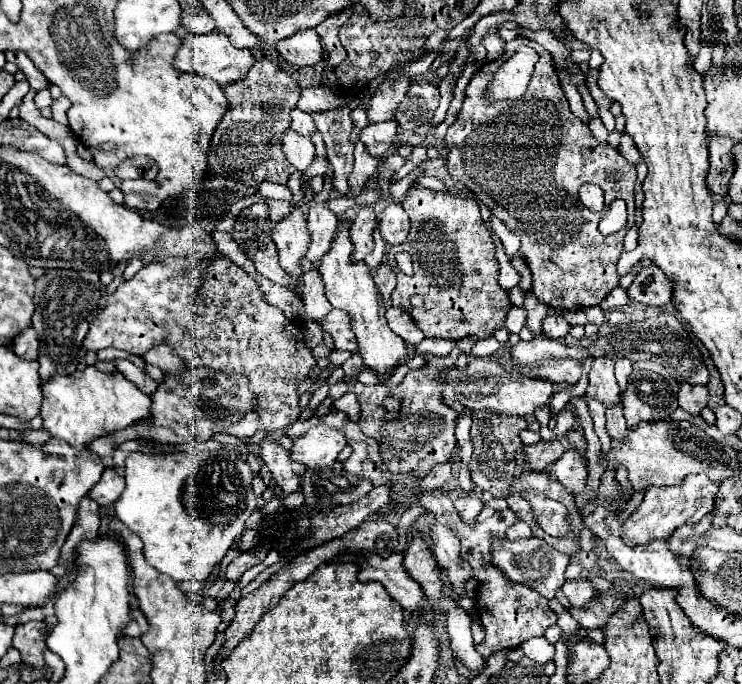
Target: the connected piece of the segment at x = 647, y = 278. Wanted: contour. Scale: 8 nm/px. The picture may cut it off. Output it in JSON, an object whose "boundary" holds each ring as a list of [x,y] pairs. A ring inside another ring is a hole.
{"boundary":[[[652,264],[640,270],[640,274],[628,288],[628,296],[642,304],[664,306],[672,300],[672,288],[674,288],[672,280],[668,280],[666,274]]]}

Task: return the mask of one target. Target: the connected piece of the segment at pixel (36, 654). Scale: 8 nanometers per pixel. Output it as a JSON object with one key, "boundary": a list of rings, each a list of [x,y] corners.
{"boundary":[[[42,622],[20,624],[14,630],[14,648],[20,650],[22,662],[30,668],[44,668],[44,648],[46,636],[42,634]]]}

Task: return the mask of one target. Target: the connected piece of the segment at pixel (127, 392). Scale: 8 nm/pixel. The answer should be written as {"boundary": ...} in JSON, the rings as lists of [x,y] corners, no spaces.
{"boundary":[[[88,366],[86,370],[72,376],[54,376],[50,382],[42,384],[42,394],[44,400],[40,414],[44,418],[44,430],[48,430],[52,438],[66,440],[70,446],[80,450],[86,450],[88,442],[92,442],[94,438],[146,420],[148,406],[152,404],[152,400],[120,372],[110,376],[96,370],[94,366]]]}

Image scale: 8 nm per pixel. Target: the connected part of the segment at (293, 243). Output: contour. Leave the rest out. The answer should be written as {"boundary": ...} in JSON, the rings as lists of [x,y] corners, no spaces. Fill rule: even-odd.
{"boundary":[[[292,210],[274,226],[272,232],[272,240],[280,256],[280,266],[286,274],[300,278],[304,272],[302,258],[306,256],[306,248],[310,246],[310,232],[306,232],[306,214]]]}

